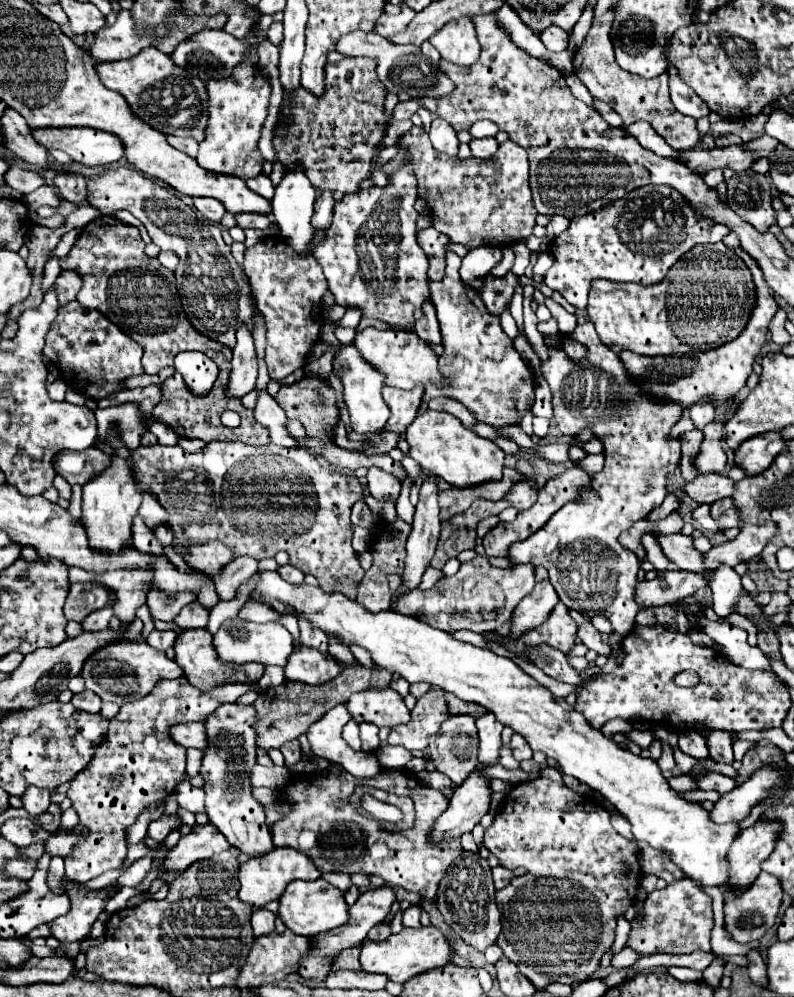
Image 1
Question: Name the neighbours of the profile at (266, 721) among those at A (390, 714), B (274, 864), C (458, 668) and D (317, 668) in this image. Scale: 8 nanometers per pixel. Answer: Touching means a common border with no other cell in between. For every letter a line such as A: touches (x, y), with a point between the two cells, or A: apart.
A: touches (366, 689)
B: apart
C: touches (384, 670)
D: touches (316, 683)

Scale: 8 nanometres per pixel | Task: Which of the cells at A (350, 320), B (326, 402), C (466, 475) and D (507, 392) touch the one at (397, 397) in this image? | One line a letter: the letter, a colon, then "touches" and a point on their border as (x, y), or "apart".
A: apart
B: apart
C: touches (409, 424)
D: touches (423, 393)

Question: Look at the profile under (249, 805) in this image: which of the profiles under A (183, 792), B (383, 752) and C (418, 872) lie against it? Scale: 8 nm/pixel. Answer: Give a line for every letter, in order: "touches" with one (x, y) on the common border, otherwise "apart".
A: touches (205, 797)
B: apart
C: touches (271, 837)

